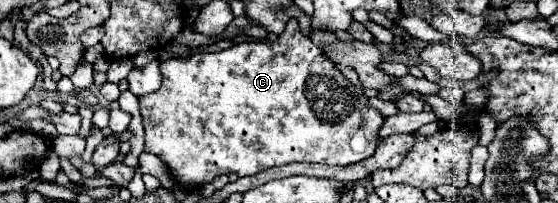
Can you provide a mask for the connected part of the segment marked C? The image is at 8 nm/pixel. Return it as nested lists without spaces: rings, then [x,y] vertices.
[[[296,18],[286,22],[284,32],[274,42],[250,40],[218,52],[174,58],[162,62],[162,76],[160,90],[138,98],[146,132],[146,152],[160,156],[182,186],[206,184],[230,172],[254,176],[266,168],[290,162],[348,166],[376,152],[380,128],[386,120],[368,104],[362,86],[352,86],[330,58],[324,56],[322,48],[302,34]]]

